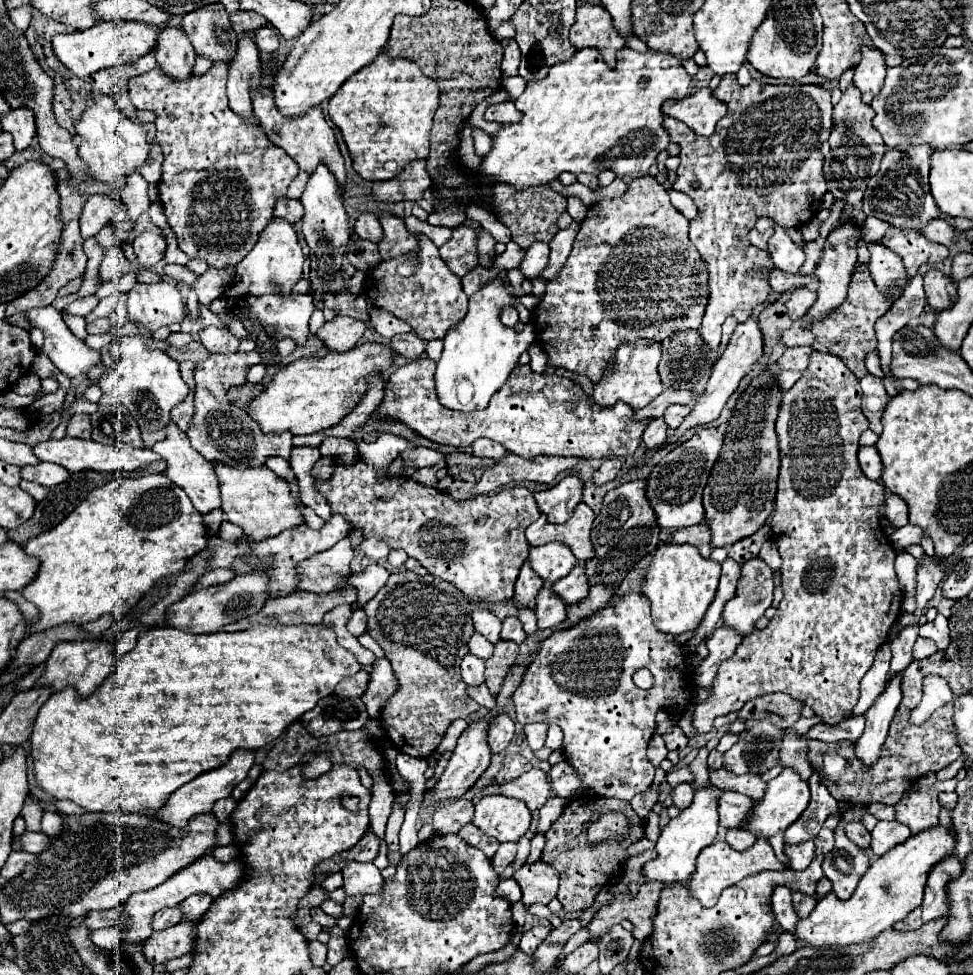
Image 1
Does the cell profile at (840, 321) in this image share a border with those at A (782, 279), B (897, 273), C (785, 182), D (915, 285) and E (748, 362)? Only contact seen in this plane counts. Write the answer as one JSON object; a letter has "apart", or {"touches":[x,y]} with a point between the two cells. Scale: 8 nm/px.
{"A":"apart","B":{"touches":[877,285]},"C":"apart","D":{"touches":[881,316]},"E":"apart"}

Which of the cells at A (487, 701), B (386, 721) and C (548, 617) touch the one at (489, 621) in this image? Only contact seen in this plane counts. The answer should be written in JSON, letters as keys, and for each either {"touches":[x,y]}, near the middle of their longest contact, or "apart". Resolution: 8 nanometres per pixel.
{"A":"apart","B":{"touches":[471,618]},"C":"apart"}

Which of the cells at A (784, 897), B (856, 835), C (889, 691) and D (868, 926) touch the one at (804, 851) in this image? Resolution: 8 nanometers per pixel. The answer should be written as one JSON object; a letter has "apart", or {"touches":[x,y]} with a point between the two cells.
{"A":"apart","B":"apart","C":"apart","D":"apart"}

